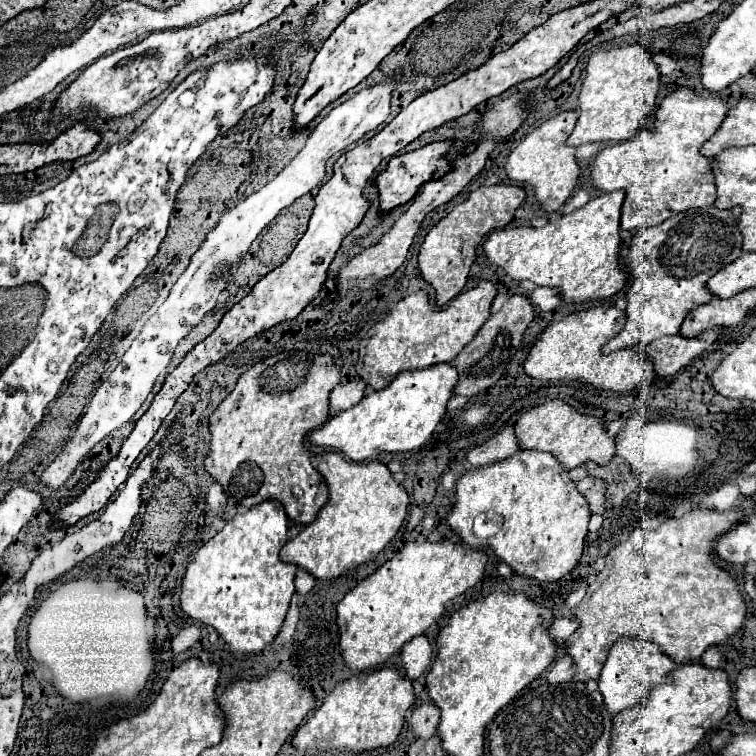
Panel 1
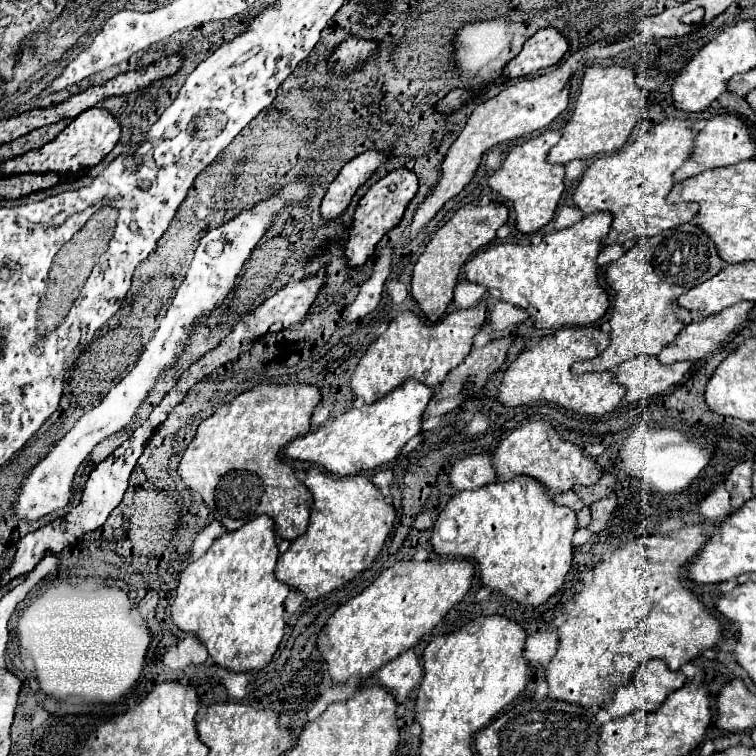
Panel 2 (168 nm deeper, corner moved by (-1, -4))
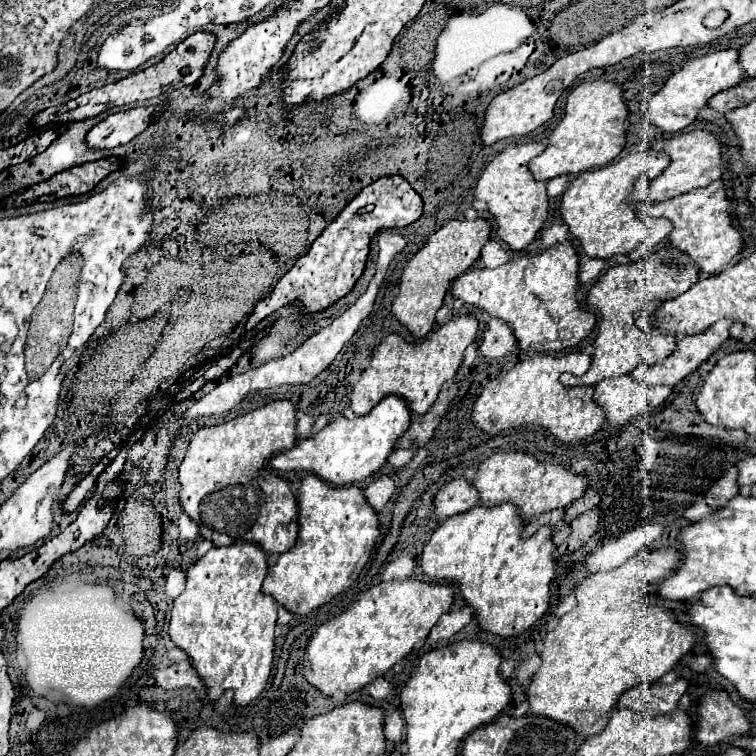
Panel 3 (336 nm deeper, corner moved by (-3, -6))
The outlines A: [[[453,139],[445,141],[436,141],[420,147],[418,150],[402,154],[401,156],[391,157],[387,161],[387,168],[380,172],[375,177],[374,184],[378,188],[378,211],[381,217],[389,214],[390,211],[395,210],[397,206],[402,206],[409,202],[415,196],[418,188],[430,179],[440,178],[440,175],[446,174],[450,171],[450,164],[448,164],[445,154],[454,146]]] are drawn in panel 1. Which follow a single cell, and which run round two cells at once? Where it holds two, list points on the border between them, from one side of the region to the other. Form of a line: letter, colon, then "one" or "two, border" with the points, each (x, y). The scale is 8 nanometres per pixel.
A: one

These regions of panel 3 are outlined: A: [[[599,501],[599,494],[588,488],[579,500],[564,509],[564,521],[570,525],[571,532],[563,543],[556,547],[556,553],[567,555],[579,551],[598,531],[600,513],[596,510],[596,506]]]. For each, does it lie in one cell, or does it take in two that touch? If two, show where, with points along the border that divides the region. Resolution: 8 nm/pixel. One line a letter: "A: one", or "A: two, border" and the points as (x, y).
A: two, border (595, 509), (591, 508), (580, 513), (570, 524)

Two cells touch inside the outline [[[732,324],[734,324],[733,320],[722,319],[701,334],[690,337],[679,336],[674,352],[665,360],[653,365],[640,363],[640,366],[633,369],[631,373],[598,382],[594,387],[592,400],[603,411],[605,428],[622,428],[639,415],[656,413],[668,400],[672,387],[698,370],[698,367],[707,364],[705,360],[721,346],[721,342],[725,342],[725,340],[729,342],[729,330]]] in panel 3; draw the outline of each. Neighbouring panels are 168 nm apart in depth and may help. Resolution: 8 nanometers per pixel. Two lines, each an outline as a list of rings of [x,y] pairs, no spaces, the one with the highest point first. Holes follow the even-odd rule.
[[[722,319],[712,324],[710,328],[707,328],[705,332],[694,336],[679,336],[676,341],[676,347],[674,352],[667,356],[665,360],[653,365],[645,365],[640,363],[640,366],[633,369],[630,376],[637,382],[644,382],[644,384],[650,385],[665,385],[669,387],[675,387],[678,382],[685,379],[689,374],[698,370],[698,367],[703,366],[705,360],[721,346],[721,342],[729,342],[730,340],[730,327],[734,324],[731,319]]]
[[[630,373],[624,376],[608,378],[601,380],[594,387],[592,396],[593,403],[601,407],[605,416],[605,428],[622,428],[630,423],[632,419],[639,415],[648,415],[648,413],[656,413],[660,407],[668,400],[668,396],[672,392],[672,387],[665,385],[650,385],[644,382],[637,382],[630,376]]]

